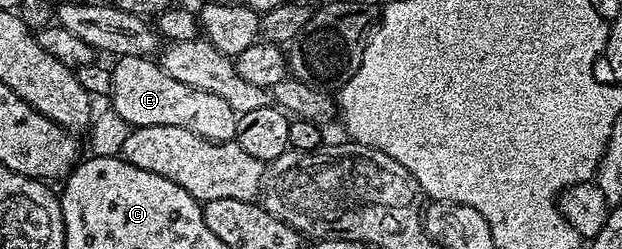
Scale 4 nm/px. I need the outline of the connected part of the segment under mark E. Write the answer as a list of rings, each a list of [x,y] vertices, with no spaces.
[[[121,56],[114,64],[110,69],[110,105],[131,128],[181,126],[206,140],[222,142],[235,139],[237,114],[229,102],[217,98],[217,94],[209,94],[205,90],[185,86],[185,82],[177,82],[177,78],[169,78],[169,74],[165,74],[154,59],[146,56]]]

